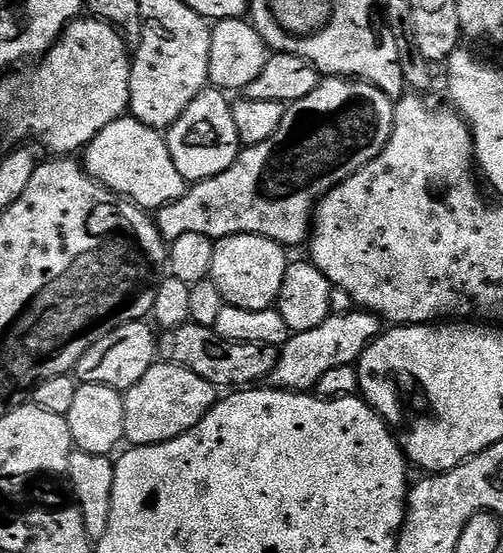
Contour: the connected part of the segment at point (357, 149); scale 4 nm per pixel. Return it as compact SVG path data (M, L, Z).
M326 77L319 80L312 95L304 95L304 99L286 105L284 120L280 122L280 127L276 127L276 135L272 135L272 139L245 146L228 171L191 184L183 197L157 210L160 235L168 243L189 233L211 239L260 235L283 247L305 246L312 232L314 210L318 202L337 185L344 183L344 179L356 175L356 171L372 163L380 151L384 151L394 130L394 106L395 102L390 96L367 81L353 77Z

